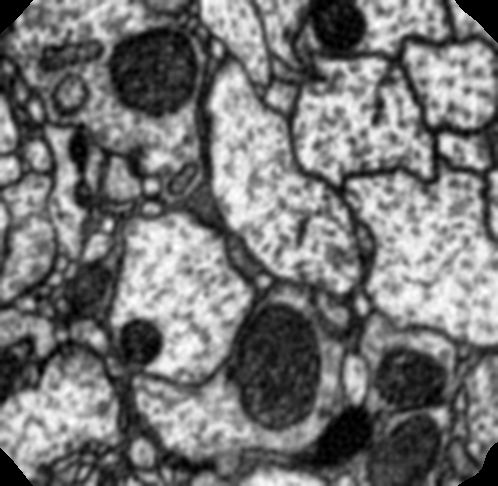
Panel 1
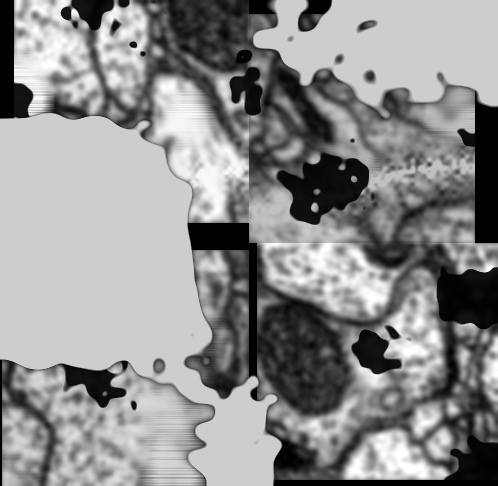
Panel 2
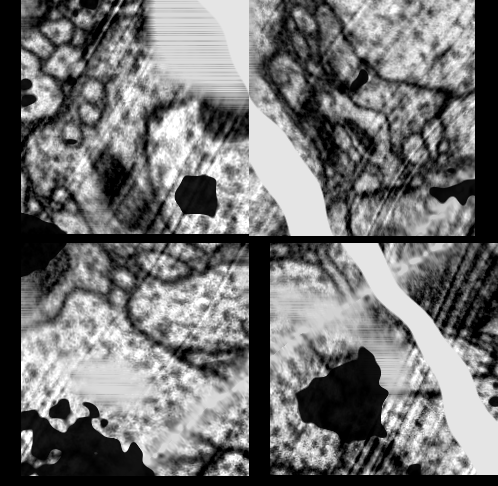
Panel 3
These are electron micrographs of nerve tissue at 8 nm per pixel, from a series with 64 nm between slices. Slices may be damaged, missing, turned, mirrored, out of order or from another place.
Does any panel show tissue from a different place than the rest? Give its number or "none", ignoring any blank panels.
none

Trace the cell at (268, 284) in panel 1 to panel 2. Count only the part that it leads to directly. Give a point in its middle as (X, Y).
(242, 285)

